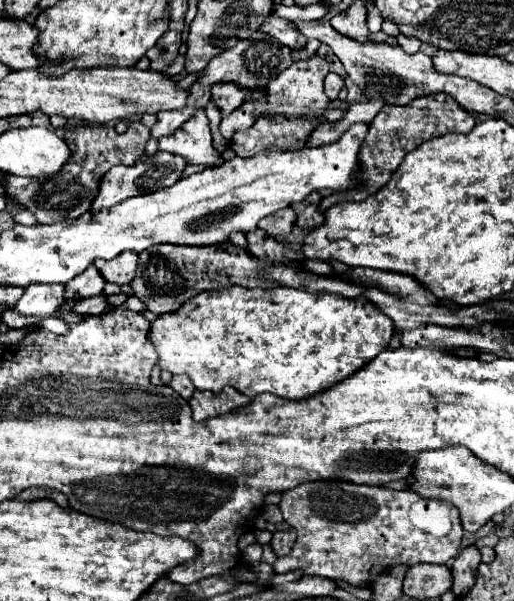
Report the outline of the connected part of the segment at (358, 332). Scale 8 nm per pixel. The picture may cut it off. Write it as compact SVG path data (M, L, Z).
M240 287L204 291L188 299L178 311L158 315L152 321L150 341L158 351L162 369L174 375L188 375L196 389L220 393L224 385L236 387L250 399L260 393L274 393L284 399L306 399L338 381L346 379L378 353L382 353L394 333L394 323L364 295L348 299L336 293L310 293L288 287Z

